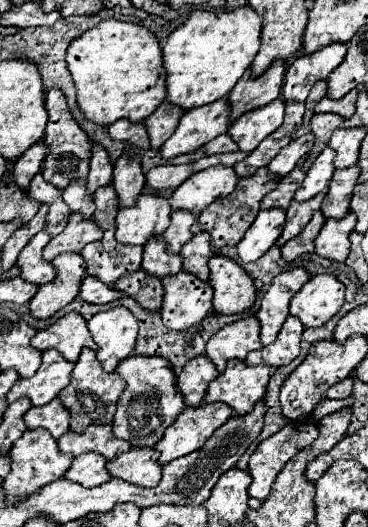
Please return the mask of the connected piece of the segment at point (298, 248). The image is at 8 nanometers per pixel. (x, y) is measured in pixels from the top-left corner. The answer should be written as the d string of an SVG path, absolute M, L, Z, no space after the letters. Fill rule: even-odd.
M315 212L313 218L309 220L309 224L301 230L301 234L295 236L293 240L289 240L289 242L281 248L281 256L283 256L287 262L293 262L297 256L307 254L307 252L313 252L313 248L315 248L313 240L315 240L315 236L319 234L319 230L321 230L323 224L325 224L323 214L321 214L321 212Z

